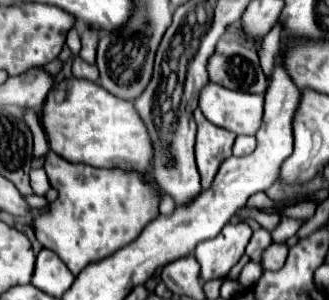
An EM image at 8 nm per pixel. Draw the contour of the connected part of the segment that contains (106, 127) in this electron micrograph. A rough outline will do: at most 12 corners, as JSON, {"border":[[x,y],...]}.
{"border":[[69,78],[45,100],[51,150],[151,176],[133,102]]}

